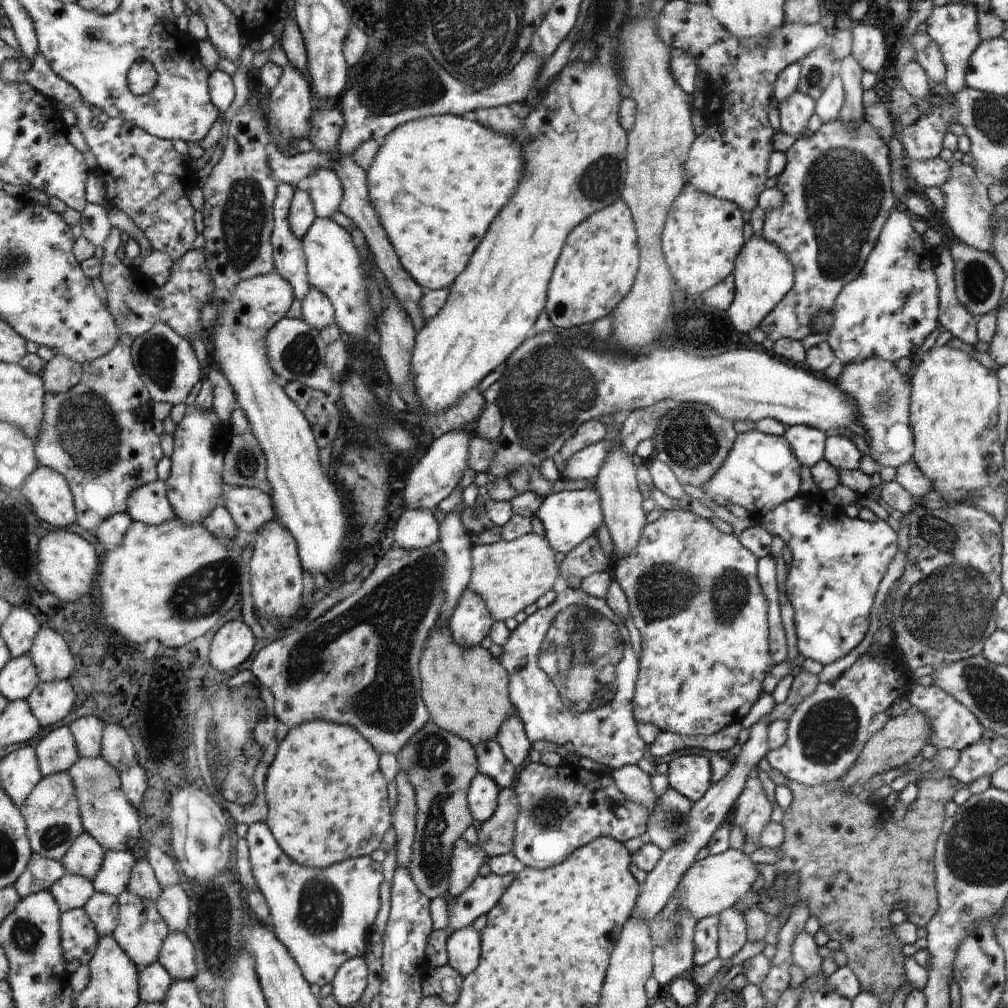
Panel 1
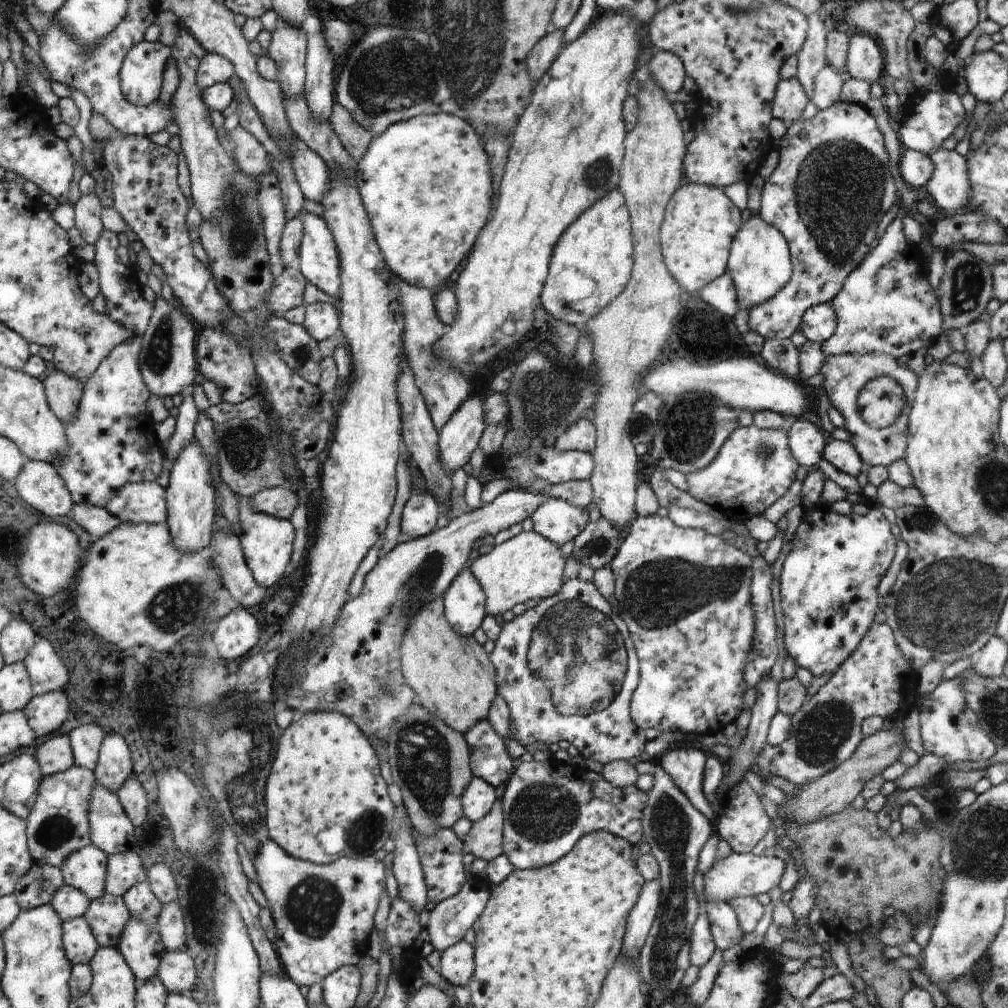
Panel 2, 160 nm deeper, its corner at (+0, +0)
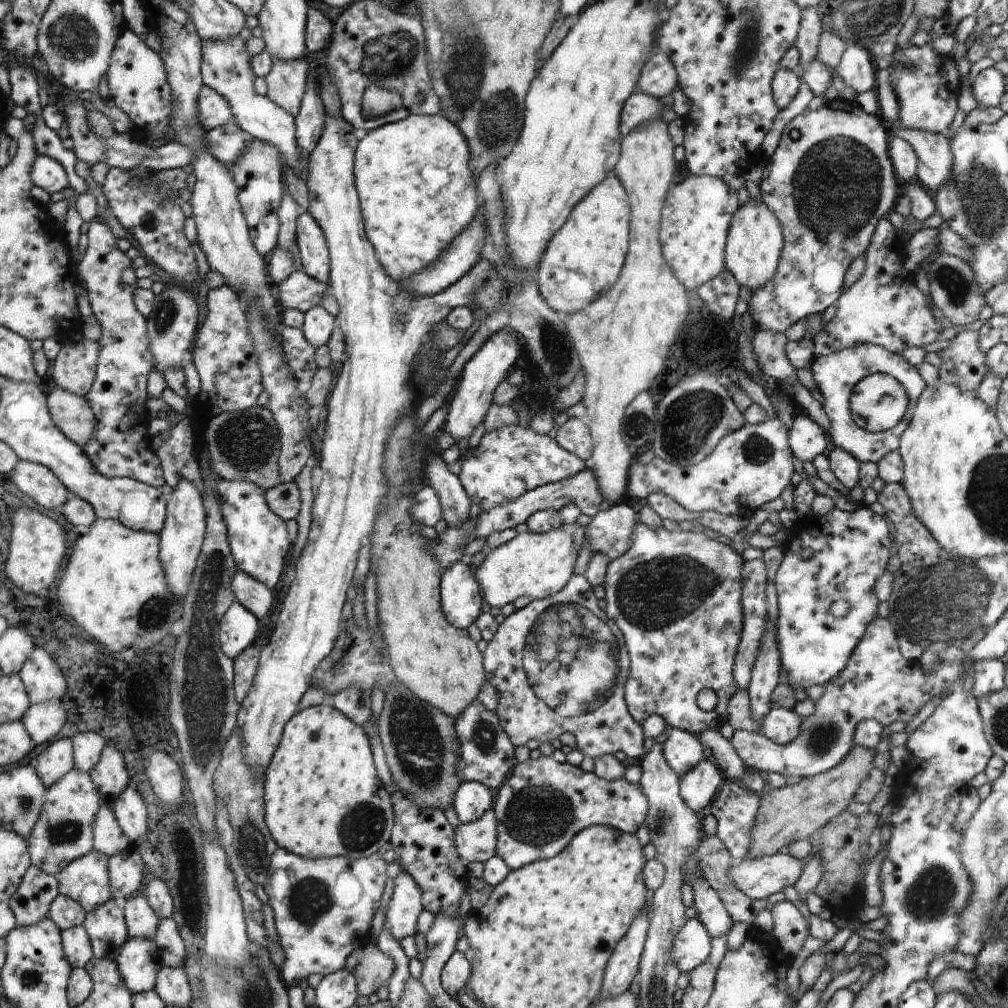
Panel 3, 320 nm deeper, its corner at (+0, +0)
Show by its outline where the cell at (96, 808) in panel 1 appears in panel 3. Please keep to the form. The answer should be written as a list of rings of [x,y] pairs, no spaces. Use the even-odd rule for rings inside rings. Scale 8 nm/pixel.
[[[100,806],[94,824],[94,850],[111,857],[119,855],[128,848],[130,841],[120,828],[114,812],[108,807]]]

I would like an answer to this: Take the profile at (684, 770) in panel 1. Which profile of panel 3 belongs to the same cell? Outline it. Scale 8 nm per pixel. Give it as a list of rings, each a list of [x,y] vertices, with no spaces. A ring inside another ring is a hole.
[[[673,728],[662,737],[663,756],[668,766],[680,777],[690,773],[704,759],[704,748],[696,735]]]

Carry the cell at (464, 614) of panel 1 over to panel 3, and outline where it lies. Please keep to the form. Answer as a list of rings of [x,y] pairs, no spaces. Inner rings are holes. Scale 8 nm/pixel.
[[[462,559],[452,563],[444,571],[440,582],[442,610],[446,613],[447,620],[456,628],[467,630],[479,619],[483,592],[480,592],[482,586],[478,584],[474,574]]]

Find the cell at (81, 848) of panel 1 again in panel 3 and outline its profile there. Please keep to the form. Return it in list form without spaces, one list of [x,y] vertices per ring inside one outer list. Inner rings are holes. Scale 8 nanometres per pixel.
[[[96,850],[68,863],[56,875],[60,895],[72,897],[86,914],[114,899],[110,892],[107,862],[109,857]]]

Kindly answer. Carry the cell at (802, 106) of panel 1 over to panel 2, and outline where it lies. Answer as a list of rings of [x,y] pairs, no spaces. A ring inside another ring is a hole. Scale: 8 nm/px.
[[[796,77],[781,80],[773,98],[773,118],[780,118],[789,124],[802,115],[808,101],[805,90]]]

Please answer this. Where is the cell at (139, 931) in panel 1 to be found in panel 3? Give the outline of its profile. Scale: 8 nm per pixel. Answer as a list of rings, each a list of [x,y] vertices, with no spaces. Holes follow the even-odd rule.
[[[128,938],[120,948],[116,962],[133,995],[154,990],[158,971],[163,967],[158,946],[148,939]]]

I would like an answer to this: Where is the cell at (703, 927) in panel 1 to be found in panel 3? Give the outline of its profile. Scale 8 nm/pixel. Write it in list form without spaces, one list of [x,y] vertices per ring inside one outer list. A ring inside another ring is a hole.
[[[696,918],[687,919],[674,939],[672,958],[680,972],[690,972],[702,964],[711,951],[711,936]]]

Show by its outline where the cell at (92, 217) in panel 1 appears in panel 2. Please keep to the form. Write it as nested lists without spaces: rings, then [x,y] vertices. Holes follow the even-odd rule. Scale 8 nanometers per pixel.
[[[96,193],[80,195],[78,201],[73,204],[75,210],[75,227],[80,231],[84,243],[94,244],[99,232],[104,229],[100,220],[102,206]]]

